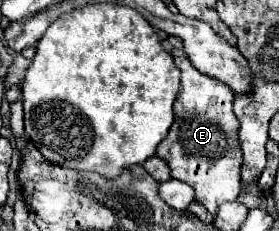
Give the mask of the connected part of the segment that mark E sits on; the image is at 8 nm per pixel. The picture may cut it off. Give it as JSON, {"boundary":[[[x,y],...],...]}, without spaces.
{"boundary":[[[167,49],[181,69],[181,91],[173,105],[175,123],[169,135],[161,141],[157,155],[171,167],[173,179],[181,179],[195,187],[195,201],[203,203],[211,215],[217,215],[219,205],[235,201],[241,193],[241,147],[237,141],[239,123],[233,113],[233,91],[219,79],[201,75],[183,49]]]}

